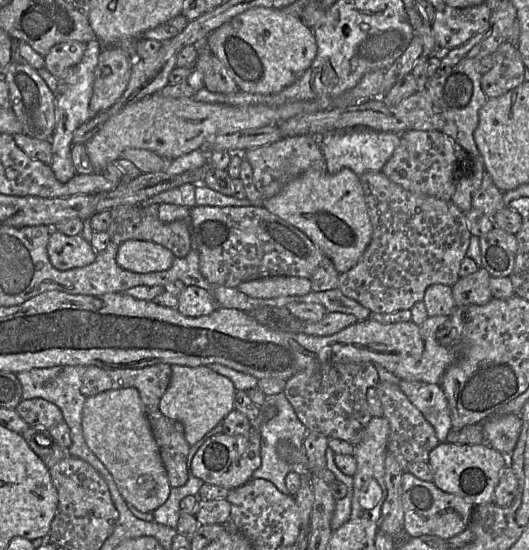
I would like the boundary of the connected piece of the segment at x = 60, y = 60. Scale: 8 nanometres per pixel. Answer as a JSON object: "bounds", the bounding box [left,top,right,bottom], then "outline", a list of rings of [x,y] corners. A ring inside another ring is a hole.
{"bounds":[45,41,86,78],"outline":[[[67,41],[54,45],[45,56],[46,69],[56,78],[64,78],[68,69],[80,63],[86,43]]]}

